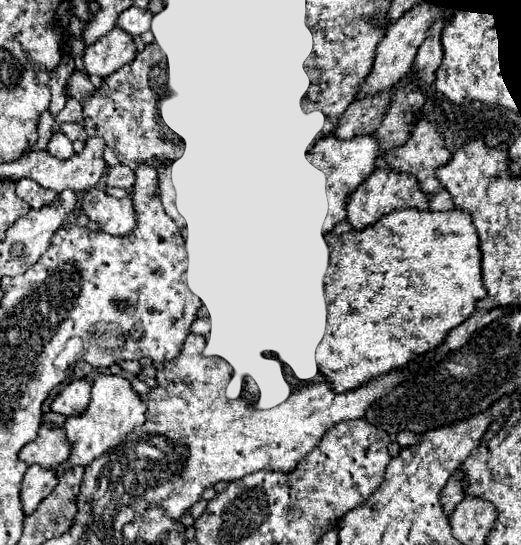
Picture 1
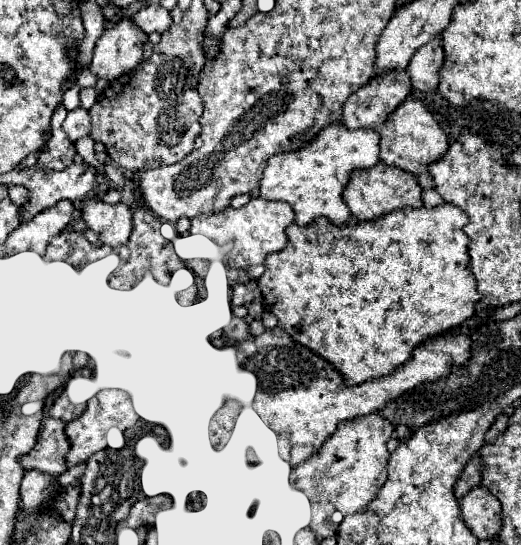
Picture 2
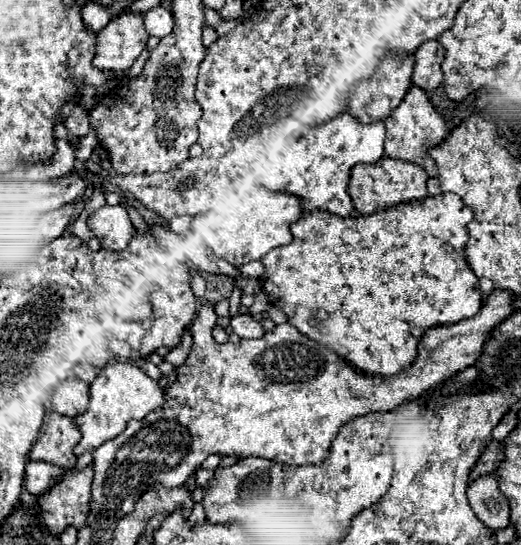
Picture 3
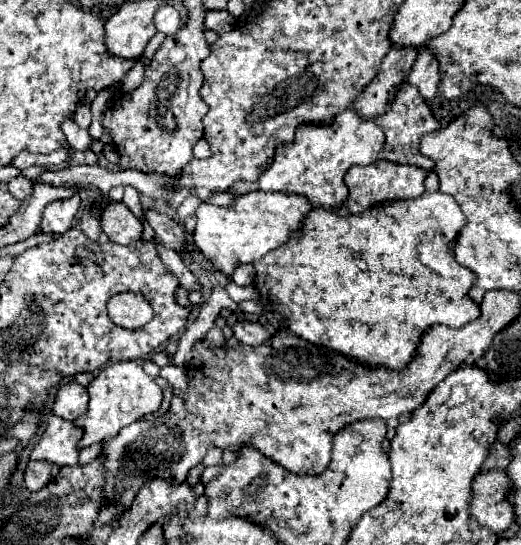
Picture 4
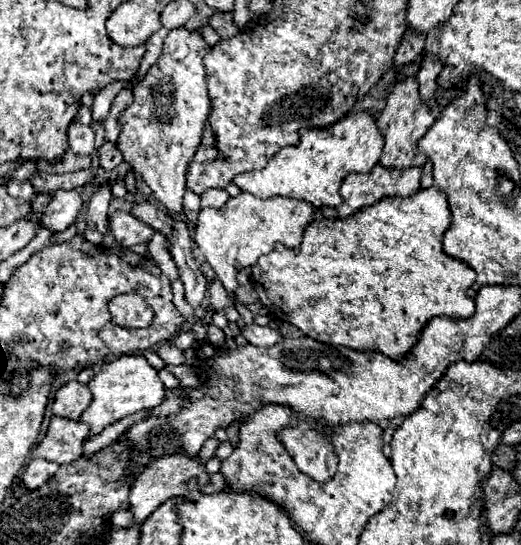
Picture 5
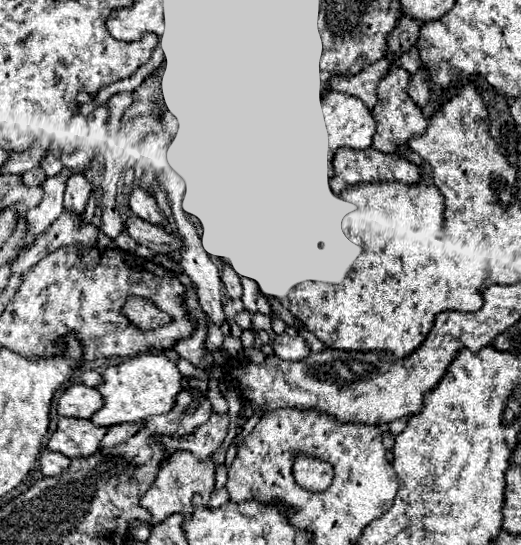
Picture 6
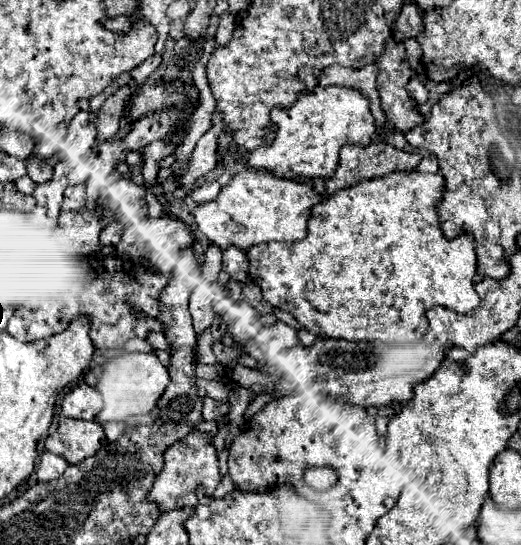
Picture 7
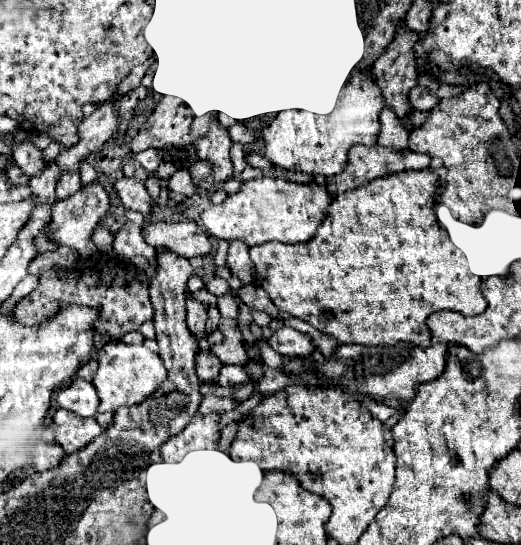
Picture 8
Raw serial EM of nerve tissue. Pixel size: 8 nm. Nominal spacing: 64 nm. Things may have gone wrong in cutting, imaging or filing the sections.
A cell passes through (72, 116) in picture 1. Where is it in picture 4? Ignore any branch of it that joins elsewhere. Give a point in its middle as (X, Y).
(83, 114)

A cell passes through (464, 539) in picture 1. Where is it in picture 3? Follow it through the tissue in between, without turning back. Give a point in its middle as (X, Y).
(491, 507)

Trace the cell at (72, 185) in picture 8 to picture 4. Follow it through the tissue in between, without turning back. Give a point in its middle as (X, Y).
(58, 217)

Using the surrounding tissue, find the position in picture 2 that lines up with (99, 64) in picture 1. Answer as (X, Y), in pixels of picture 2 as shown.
(104, 69)

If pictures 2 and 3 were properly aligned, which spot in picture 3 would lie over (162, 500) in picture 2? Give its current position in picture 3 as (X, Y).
(166, 496)

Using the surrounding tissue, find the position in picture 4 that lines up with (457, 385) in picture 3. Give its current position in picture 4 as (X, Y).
(453, 389)

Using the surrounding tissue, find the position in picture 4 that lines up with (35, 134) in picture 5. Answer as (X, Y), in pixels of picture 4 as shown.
(36, 133)

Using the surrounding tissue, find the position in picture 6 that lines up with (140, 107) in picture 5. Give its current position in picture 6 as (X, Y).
(135, 106)

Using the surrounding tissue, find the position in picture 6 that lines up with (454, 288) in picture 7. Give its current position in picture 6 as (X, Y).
(461, 292)

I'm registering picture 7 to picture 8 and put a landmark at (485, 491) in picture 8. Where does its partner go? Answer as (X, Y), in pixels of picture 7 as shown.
(480, 486)

